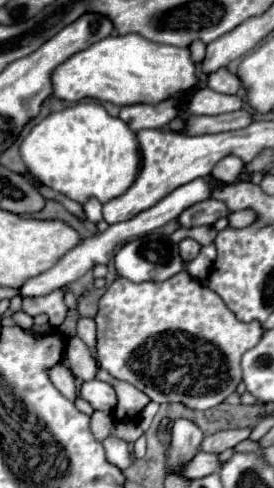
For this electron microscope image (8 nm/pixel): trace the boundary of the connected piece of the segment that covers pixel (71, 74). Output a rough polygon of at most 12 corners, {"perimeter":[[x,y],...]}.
{"perimeter":[[107,36],[51,72],[53,96],[117,106],[195,92],[187,48]]}

